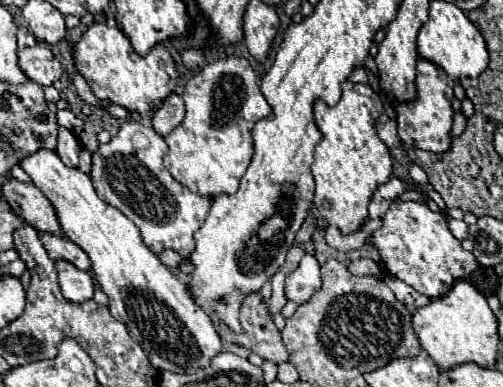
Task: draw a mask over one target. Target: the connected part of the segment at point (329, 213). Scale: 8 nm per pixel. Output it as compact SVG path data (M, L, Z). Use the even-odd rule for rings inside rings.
M348 80L342 84L342 98L336 106L328 106L322 100L314 104L316 126L322 132L310 166L316 182L314 206L328 224L338 226L344 234L360 230L368 216L366 208L374 190L392 174L390 152L376 134L376 118L382 112L380 96L368 84L354 84Z

